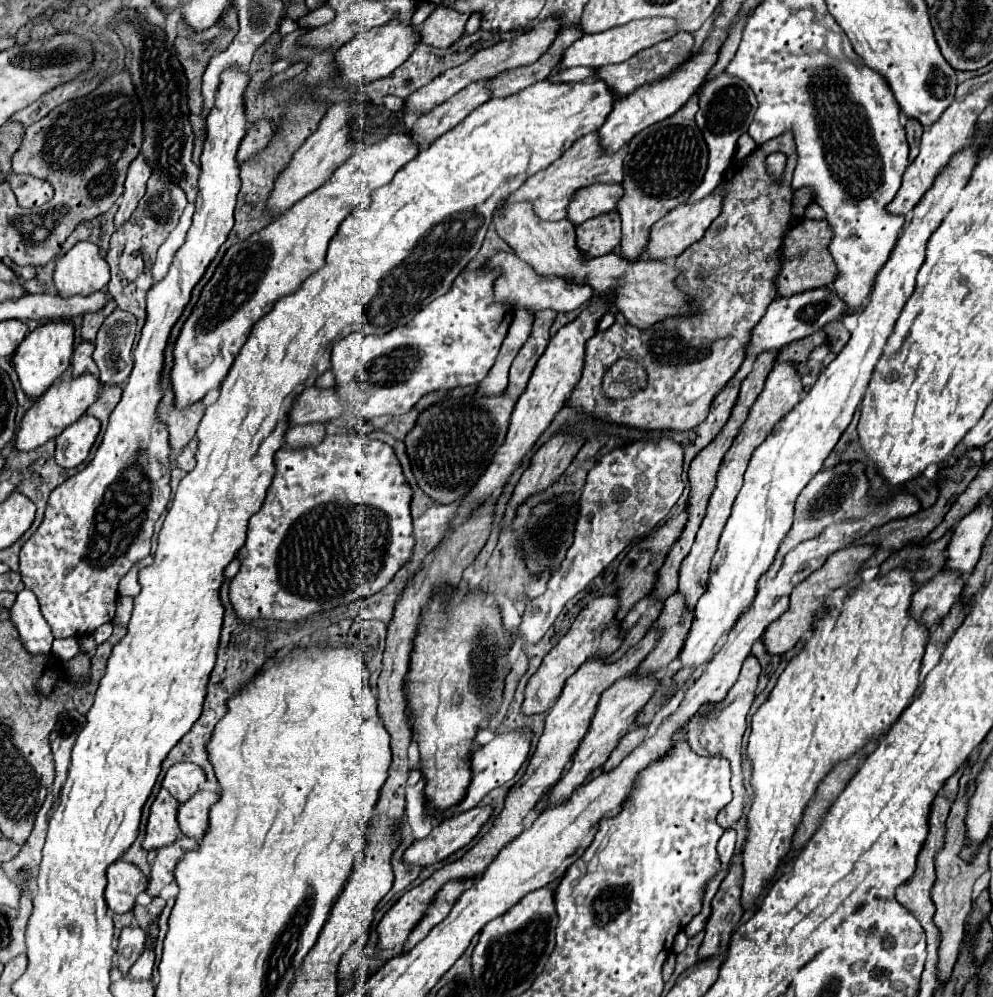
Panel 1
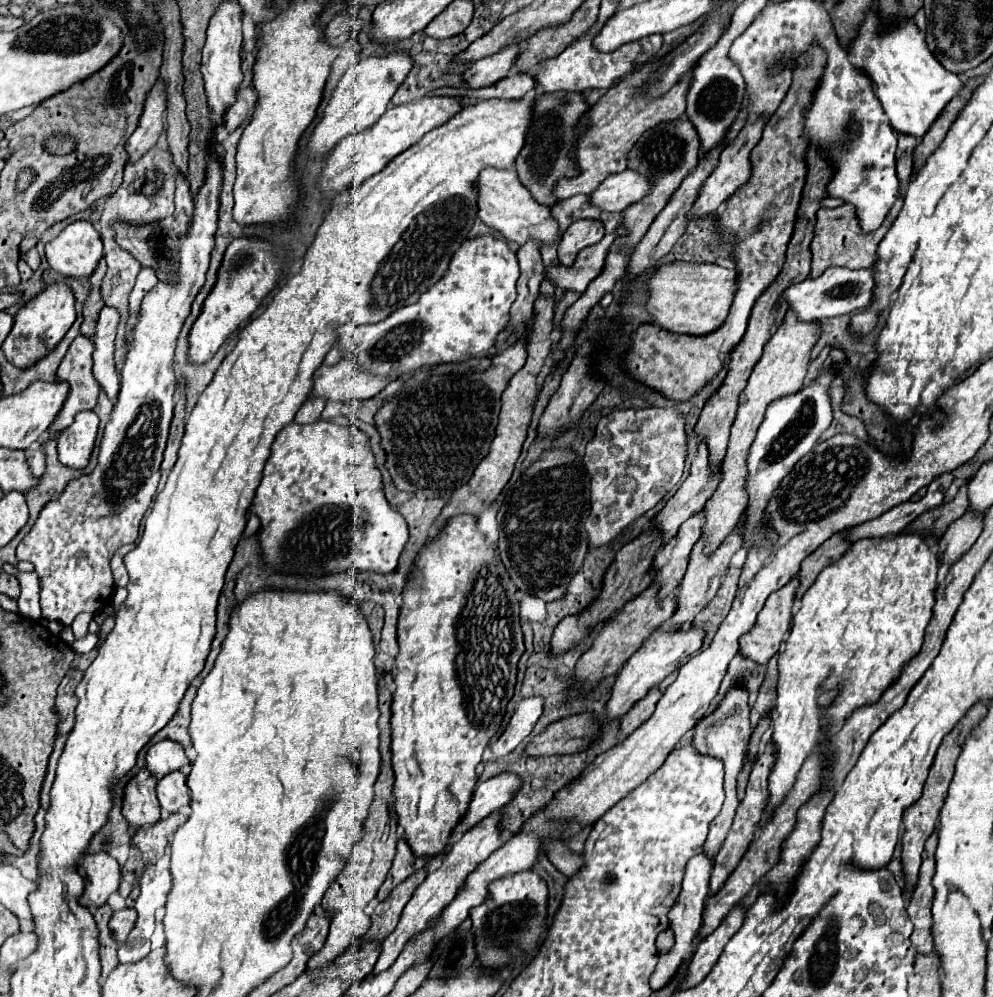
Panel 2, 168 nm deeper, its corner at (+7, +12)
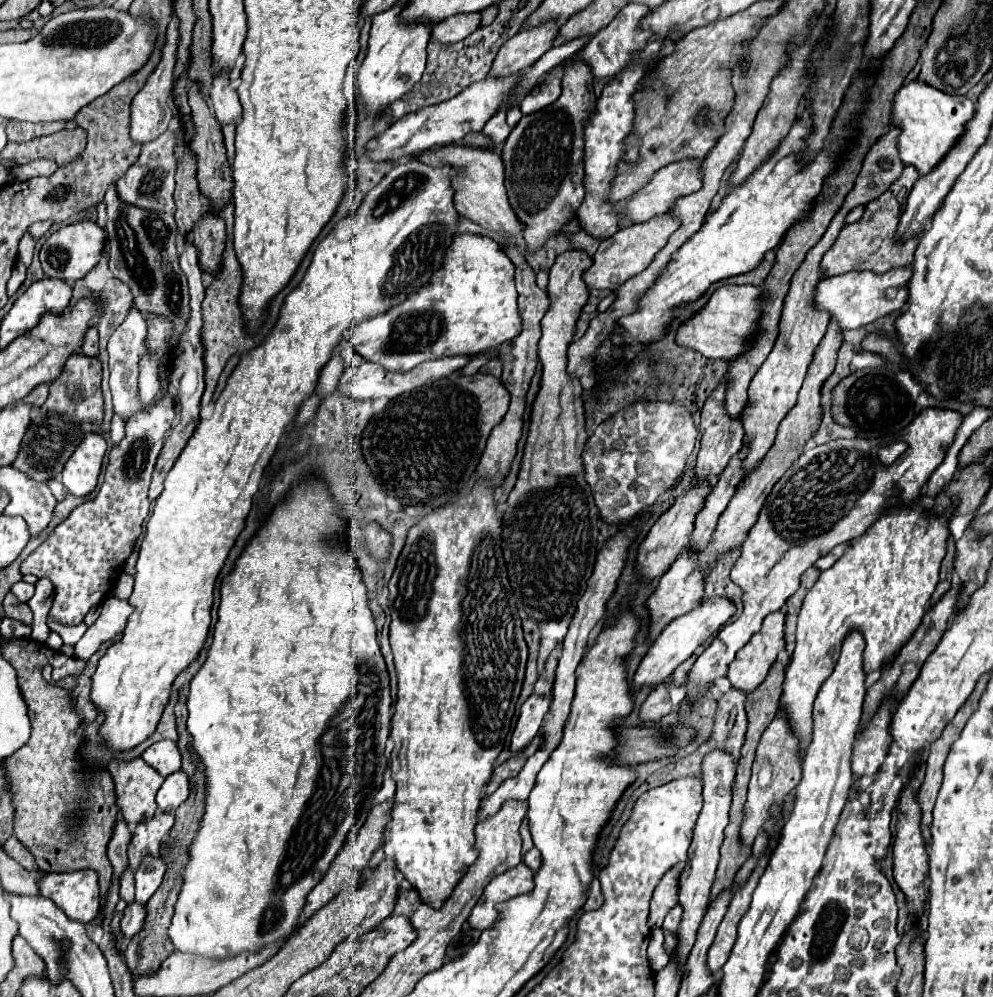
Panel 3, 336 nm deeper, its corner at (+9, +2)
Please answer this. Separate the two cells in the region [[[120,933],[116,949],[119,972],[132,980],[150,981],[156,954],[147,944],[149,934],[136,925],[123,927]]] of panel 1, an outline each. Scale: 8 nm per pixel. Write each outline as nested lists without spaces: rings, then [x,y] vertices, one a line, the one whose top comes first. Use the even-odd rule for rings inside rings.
[[[136,925],[123,927],[120,933],[119,945],[116,949],[117,956],[119,956],[118,969],[123,977],[128,977],[129,969],[135,965],[135,961],[139,959],[140,953],[147,945],[149,934]]]
[[[145,945],[144,951],[140,953],[135,965],[129,969],[128,977],[137,981],[150,981],[156,954],[150,945]]]

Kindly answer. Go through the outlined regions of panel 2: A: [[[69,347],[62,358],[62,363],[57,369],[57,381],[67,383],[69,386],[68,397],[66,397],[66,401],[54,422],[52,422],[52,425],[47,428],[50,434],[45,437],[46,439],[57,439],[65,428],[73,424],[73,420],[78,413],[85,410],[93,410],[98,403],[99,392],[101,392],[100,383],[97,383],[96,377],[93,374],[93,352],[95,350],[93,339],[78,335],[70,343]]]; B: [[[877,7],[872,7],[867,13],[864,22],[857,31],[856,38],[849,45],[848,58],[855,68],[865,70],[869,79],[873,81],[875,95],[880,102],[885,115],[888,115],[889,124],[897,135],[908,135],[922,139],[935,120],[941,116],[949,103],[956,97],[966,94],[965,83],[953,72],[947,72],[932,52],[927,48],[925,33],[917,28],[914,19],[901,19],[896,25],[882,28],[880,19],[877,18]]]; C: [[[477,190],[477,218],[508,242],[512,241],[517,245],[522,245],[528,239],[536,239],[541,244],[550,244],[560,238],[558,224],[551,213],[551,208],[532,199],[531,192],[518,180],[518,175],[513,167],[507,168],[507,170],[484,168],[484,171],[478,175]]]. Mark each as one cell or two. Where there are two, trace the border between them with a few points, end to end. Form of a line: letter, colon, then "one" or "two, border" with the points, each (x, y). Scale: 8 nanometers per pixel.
A: one
B: one
C: one

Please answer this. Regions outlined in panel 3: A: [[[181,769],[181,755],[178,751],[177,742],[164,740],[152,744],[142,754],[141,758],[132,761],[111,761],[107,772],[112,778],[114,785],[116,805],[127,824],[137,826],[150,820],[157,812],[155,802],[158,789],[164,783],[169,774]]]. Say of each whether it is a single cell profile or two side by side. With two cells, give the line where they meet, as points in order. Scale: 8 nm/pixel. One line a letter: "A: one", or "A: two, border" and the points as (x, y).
A: two, border (140, 758), (153, 767), (165, 778)

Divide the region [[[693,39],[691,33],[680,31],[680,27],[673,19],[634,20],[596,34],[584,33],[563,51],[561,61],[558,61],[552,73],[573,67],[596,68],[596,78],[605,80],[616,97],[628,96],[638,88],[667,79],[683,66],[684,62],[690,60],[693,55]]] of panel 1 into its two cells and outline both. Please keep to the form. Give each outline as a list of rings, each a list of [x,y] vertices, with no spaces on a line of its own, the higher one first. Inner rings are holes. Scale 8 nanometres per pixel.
[[[648,18],[634,20],[628,24],[613,27],[610,30],[596,34],[584,33],[583,36],[579,37],[577,41],[573,42],[569,48],[563,51],[561,61],[558,61],[552,73],[573,67],[592,67],[598,69],[601,66],[626,62],[637,52],[650,48],[659,42],[667,40],[667,38],[672,38],[677,32],[680,32],[680,27],[673,19]]]
[[[680,31],[672,38],[659,42],[650,48],[645,48],[631,56],[626,62],[609,64],[597,69],[596,78],[605,80],[609,88],[613,89],[616,97],[628,96],[638,88],[645,87],[656,82],[663,81],[671,76],[676,70],[683,66],[684,62],[690,60],[693,50],[693,35],[689,32]]]

